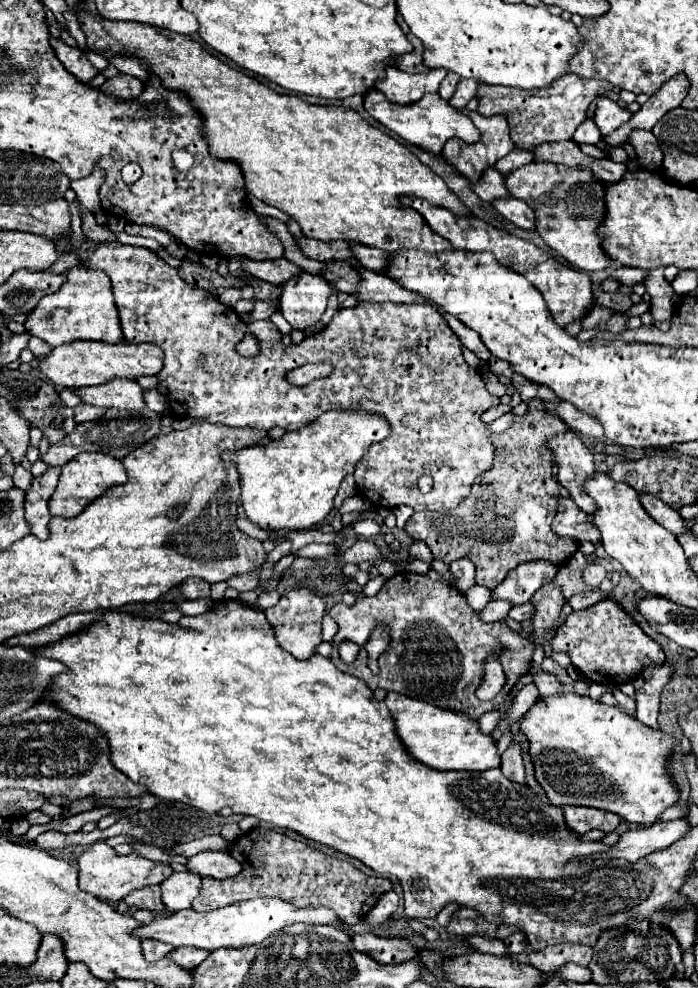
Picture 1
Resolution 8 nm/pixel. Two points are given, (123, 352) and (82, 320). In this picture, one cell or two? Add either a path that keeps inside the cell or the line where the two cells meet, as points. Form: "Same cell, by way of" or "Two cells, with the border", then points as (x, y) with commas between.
Two cells, with the border (53, 348), (81, 340), (99, 341), (111, 344), (125, 342)

